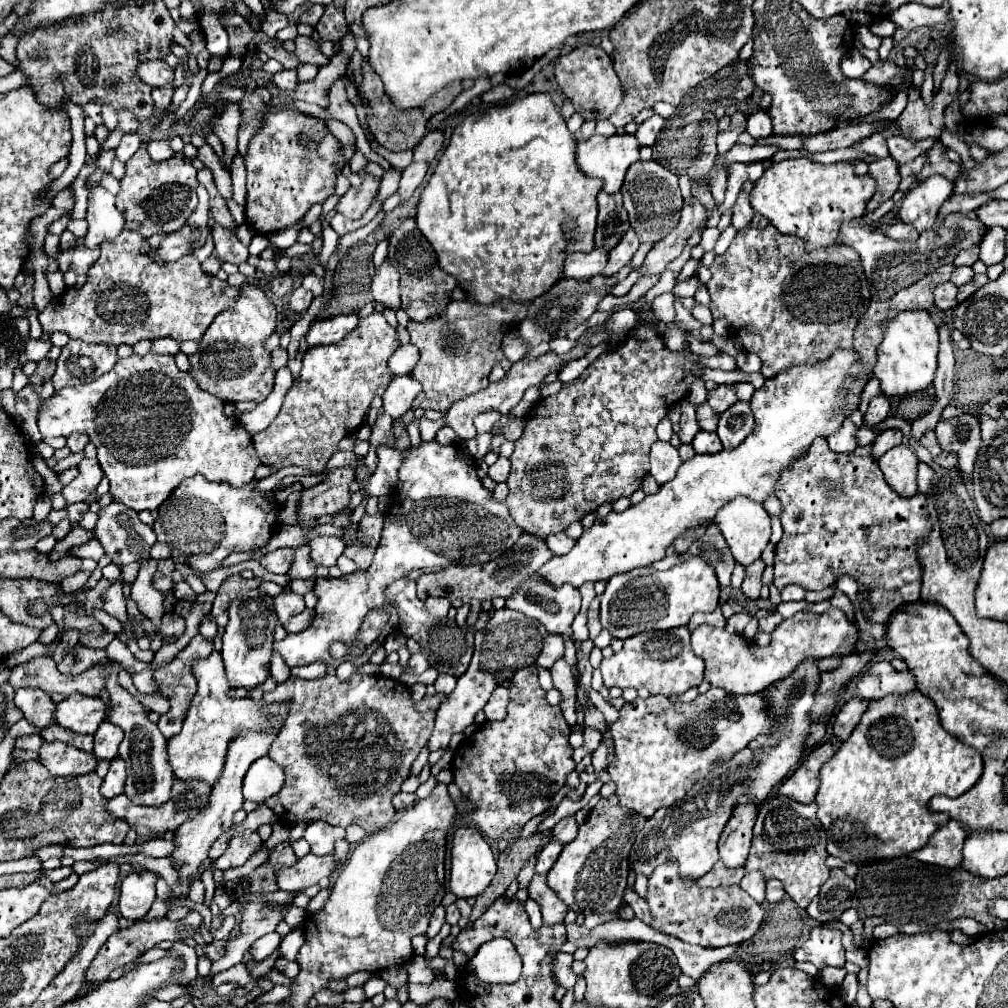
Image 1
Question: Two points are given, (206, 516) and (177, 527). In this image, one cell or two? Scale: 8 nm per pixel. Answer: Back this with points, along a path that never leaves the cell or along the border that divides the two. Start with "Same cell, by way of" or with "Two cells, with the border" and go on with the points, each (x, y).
Same cell, by way of (195, 519)

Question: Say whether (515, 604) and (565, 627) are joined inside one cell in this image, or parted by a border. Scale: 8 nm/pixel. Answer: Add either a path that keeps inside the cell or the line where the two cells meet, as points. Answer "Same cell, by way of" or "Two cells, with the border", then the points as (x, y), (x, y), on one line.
Same cell, by way of (562, 624)

